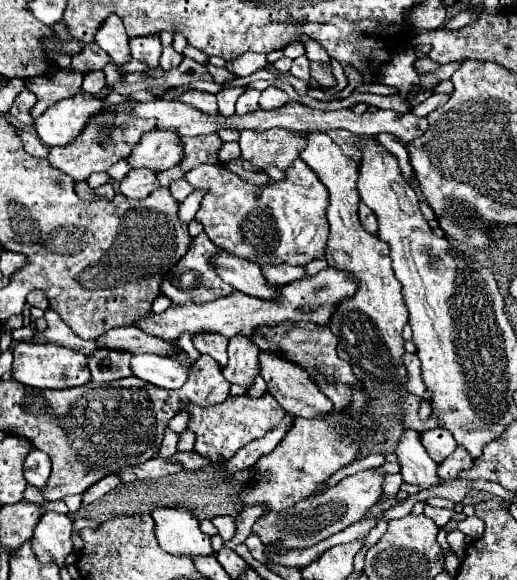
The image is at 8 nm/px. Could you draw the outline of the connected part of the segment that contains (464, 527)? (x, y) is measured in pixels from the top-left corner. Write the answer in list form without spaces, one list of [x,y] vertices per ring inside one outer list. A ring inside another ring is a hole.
[[[472,515],[472,517],[466,517],[464,521],[452,523],[452,529],[460,529],[470,539],[480,539],[482,533],[484,533],[484,523],[482,523],[482,519],[478,519],[476,515]]]

